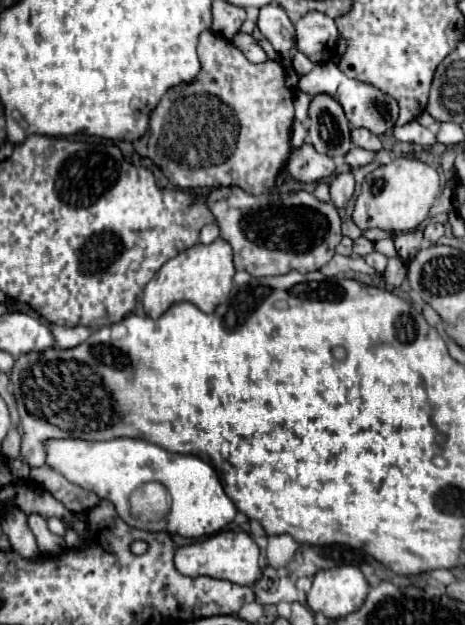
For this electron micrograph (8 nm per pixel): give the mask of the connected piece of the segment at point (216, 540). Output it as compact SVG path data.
M221 531L211 535L209 539L179 547L175 553L175 567L181 575L187 577L219 577L227 579L237 585L253 585L257 579L261 579L261 567L259 567L259 547L245 531Z

